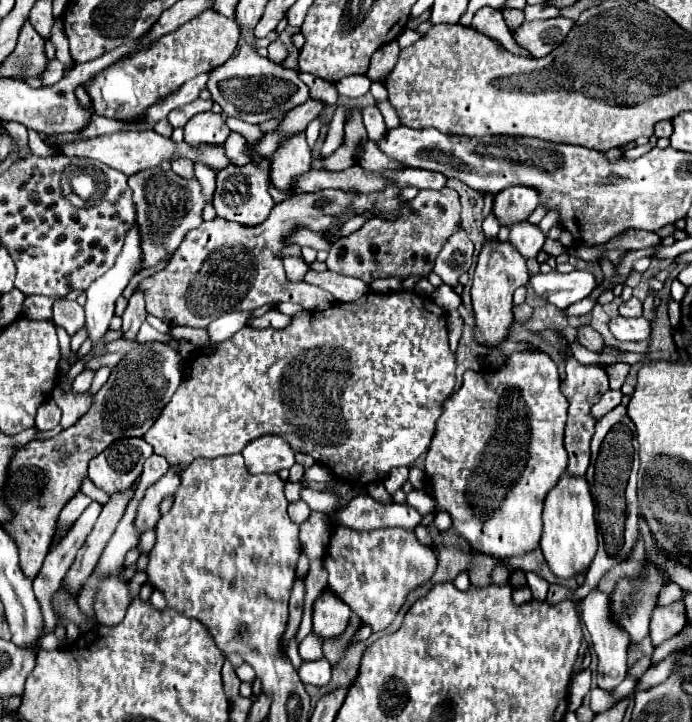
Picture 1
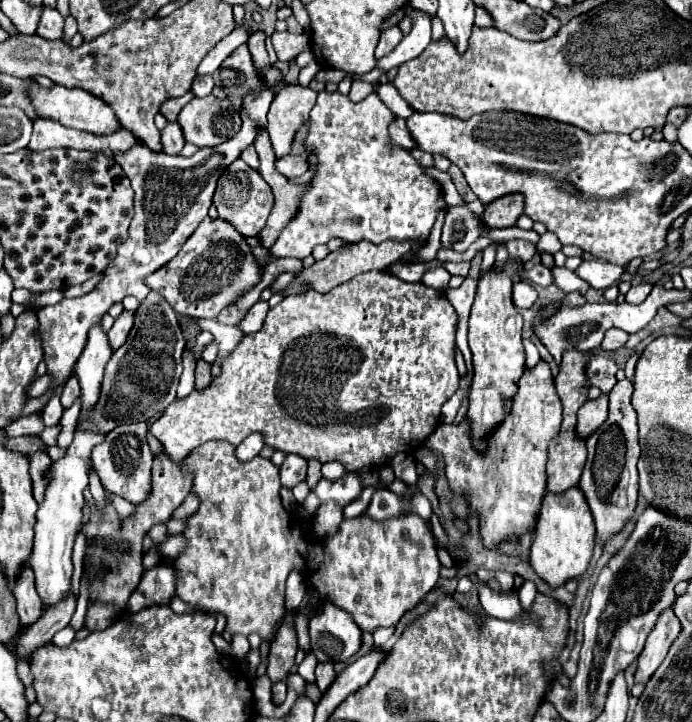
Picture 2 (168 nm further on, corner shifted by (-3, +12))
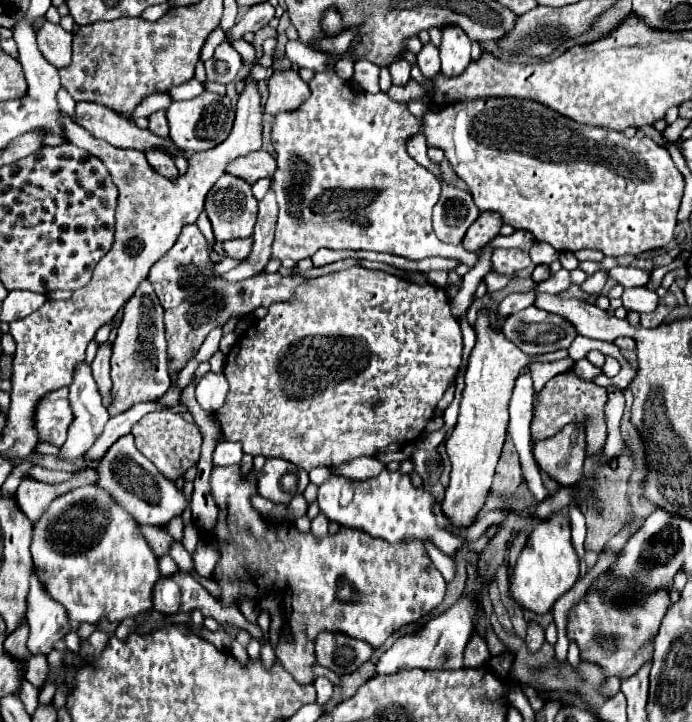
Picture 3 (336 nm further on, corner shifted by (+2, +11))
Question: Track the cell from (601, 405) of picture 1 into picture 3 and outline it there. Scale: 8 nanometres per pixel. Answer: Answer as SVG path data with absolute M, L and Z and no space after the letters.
M567 425L557 435L537 441L533 447L537 467L555 477L561 487L577 485L583 477L585 461L585 427Z

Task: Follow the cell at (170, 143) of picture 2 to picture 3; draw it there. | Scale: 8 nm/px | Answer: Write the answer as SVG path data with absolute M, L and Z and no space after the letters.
M161 109L159 113L153 113L149 117L149 129L159 135L159 137L169 137L169 125L167 125L167 119L165 119L165 111Z

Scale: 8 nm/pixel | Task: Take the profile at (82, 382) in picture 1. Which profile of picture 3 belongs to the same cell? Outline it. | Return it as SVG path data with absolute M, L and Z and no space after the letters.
M67 389L51 391L39 399L35 407L35 429L37 429L37 443L51 443L61 447L67 439L67 429L71 425L71 405L67 397Z

